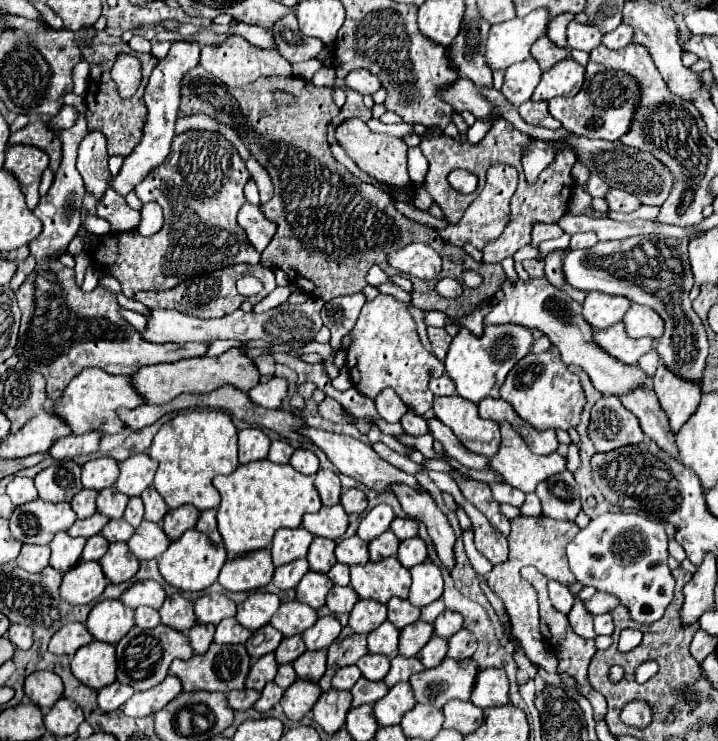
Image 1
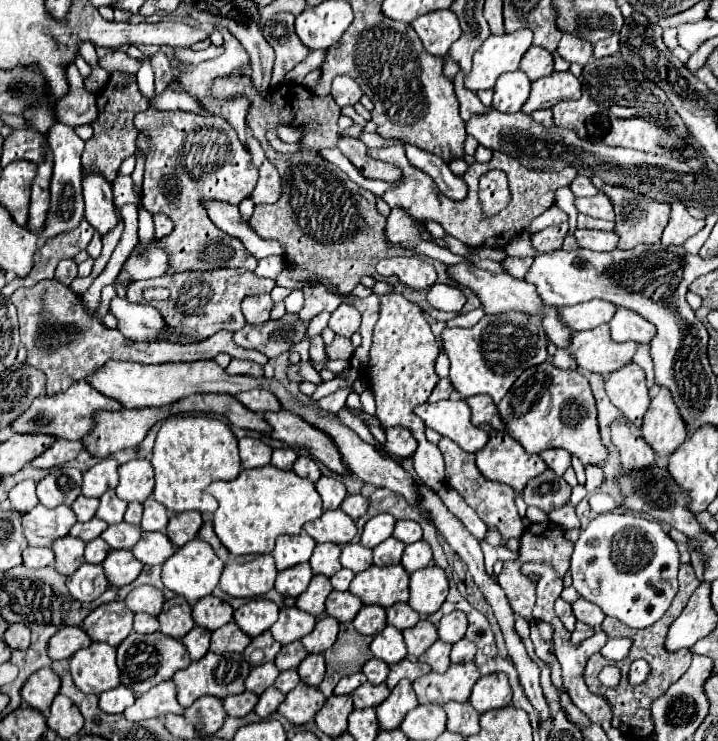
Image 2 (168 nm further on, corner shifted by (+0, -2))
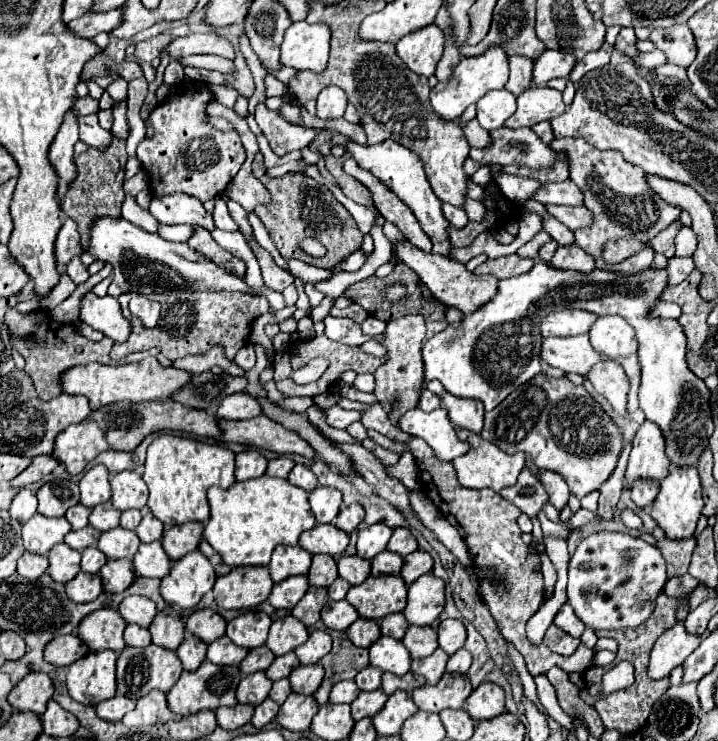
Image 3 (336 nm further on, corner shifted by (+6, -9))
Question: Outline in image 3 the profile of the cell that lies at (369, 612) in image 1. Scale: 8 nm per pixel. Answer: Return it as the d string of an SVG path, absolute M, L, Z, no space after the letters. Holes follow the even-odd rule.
M359 618L355 620L349 628L347 628L347 636L349 640L359 646L359 648L369 648L371 644L375 644L381 638L381 630L379 630L379 622L375 620L367 620L367 618Z

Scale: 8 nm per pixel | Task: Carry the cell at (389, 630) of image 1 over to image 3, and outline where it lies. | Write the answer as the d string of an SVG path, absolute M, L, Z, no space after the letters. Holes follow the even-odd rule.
M381 636L371 648L369 648L371 666L381 668L383 672L391 674L407 674L411 670L411 656L409 650L403 646L403 642L397 642L395 638Z

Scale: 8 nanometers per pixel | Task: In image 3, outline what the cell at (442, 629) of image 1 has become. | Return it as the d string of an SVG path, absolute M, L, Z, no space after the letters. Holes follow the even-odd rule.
M443 620L439 624L439 648L443 648L449 656L455 654L459 648L463 648L465 638L467 638L467 630L461 624L461 620Z

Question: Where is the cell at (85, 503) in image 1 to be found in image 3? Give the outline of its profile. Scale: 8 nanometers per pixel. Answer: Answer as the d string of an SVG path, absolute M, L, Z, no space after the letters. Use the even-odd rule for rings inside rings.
M77 504L77 506L73 506L73 508L69 508L69 512L67 512L67 520L71 522L71 526L73 526L73 530L77 530L77 528L85 528L87 524L89 524L89 512L91 512L91 508L87 508L87 506L83 506L83 504Z

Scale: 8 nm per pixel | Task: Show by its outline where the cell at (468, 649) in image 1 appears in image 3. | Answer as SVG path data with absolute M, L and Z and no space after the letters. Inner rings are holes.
M461 648L459 652L455 652L451 658L449 658L449 662L447 662L447 670L449 672L457 672L457 674L465 674L467 670L469 670L469 666L471 666L471 654L465 650L465 648Z

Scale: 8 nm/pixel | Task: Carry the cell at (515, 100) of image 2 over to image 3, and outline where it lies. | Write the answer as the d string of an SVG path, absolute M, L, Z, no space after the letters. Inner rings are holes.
M493 90L477 102L477 120L485 130L497 130L515 112L515 96L511 92Z

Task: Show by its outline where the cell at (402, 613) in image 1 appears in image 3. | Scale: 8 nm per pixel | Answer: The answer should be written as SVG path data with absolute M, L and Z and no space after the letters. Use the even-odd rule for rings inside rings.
M399 612L399 614L389 614L381 620L381 632L383 636L391 636L395 640L401 640L405 636L409 628L409 622L405 620L405 616Z

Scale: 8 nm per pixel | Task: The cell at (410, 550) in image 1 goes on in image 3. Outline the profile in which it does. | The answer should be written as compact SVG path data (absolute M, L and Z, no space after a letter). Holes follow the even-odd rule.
M417 550L417 552L411 552L409 556L405 556L405 564L403 564L403 570L401 570L401 578L407 584L413 584L419 576L429 574L431 568L433 568L433 558L427 552Z

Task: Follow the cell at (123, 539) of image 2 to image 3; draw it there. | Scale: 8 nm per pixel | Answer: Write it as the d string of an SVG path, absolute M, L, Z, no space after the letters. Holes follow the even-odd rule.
M121 526L107 530L101 534L97 548L111 560L121 560L121 558L133 558L141 540L133 530L125 530Z

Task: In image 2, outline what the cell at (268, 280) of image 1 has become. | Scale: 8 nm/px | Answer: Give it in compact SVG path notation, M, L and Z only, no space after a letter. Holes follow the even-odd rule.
M217 269L217 271L179 273L175 277L171 275L171 277L163 277L163 279L135 281L127 289L127 299L131 303L151 303L153 307L157 307L169 327L177 327L183 331L183 335L187 335L185 339L181 339L181 343L191 343L191 341L207 339L221 329L227 329L227 331L241 329L245 323L245 317L241 313L241 301L253 293L271 293L273 285L275 285L273 279L257 277L251 271ZM147 287L169 287L171 295L165 301L147 301L143 297L143 291Z

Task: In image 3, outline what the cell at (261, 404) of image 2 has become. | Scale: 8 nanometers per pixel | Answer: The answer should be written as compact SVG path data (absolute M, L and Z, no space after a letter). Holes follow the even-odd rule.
M245 392L225 396L225 400L221 400L217 410L217 416L225 420L245 420L245 418L255 418L259 414L261 414L259 402Z

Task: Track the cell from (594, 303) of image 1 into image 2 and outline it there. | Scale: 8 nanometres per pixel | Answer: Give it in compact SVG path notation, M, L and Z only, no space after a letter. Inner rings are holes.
M591 299L587 303L563 307L561 319L573 331L585 331L585 329L595 329L595 327L611 321L615 311L617 311L615 305L611 305L603 299Z

